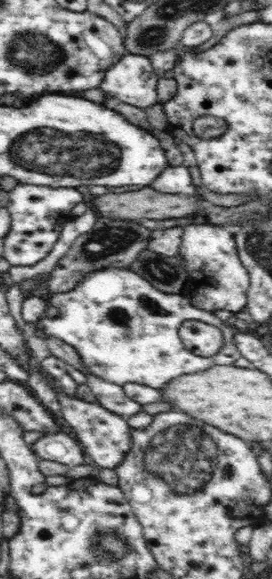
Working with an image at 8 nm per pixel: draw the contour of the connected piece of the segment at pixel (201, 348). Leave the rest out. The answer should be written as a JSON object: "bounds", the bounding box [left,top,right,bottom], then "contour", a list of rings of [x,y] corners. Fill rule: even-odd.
{"bounds":[179,321,226,356],"contour":[[[186,321],[179,333],[185,347],[198,356],[216,355],[226,344],[222,331],[213,324]]]}

